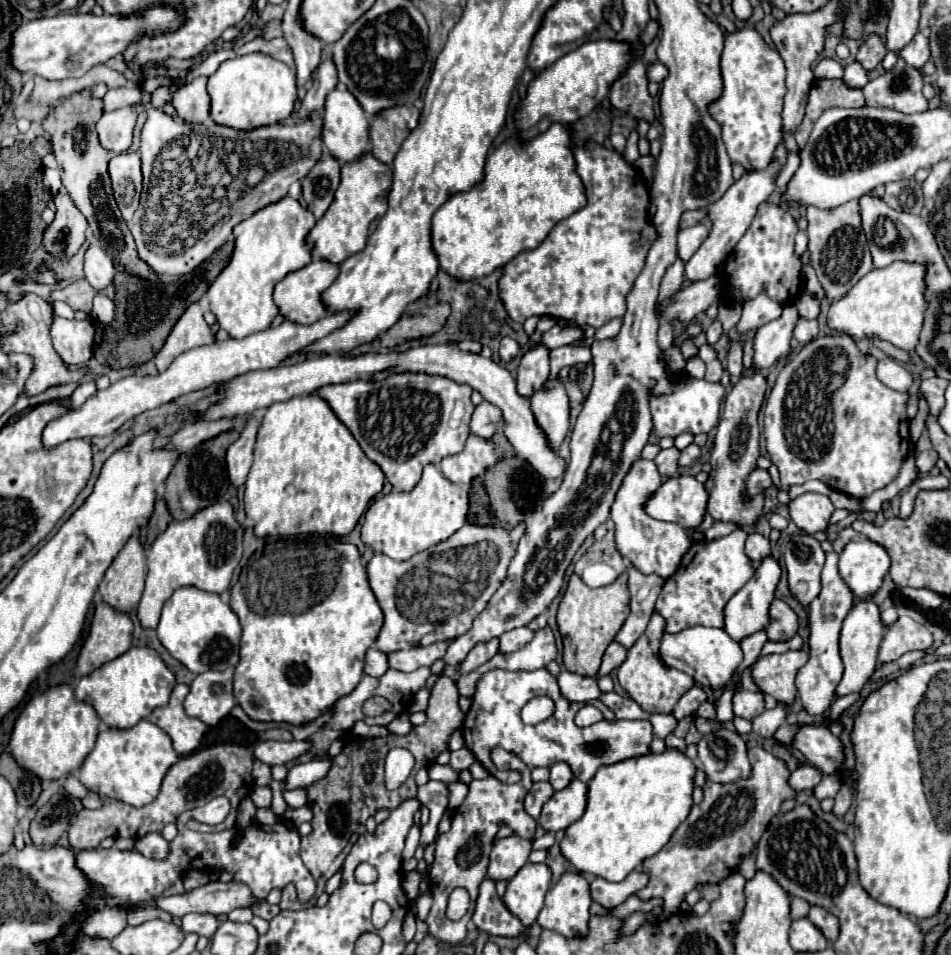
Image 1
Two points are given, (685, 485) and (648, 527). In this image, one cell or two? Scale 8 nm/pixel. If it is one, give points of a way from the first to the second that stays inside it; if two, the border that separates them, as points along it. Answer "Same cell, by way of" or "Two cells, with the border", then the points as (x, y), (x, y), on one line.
Two cells, with the border (663, 480), (661, 487), (655, 492), (655, 495), (652, 495), (651, 499), (647, 500), (647, 514), (657, 520), (679, 524), (688, 532), (692, 541)

